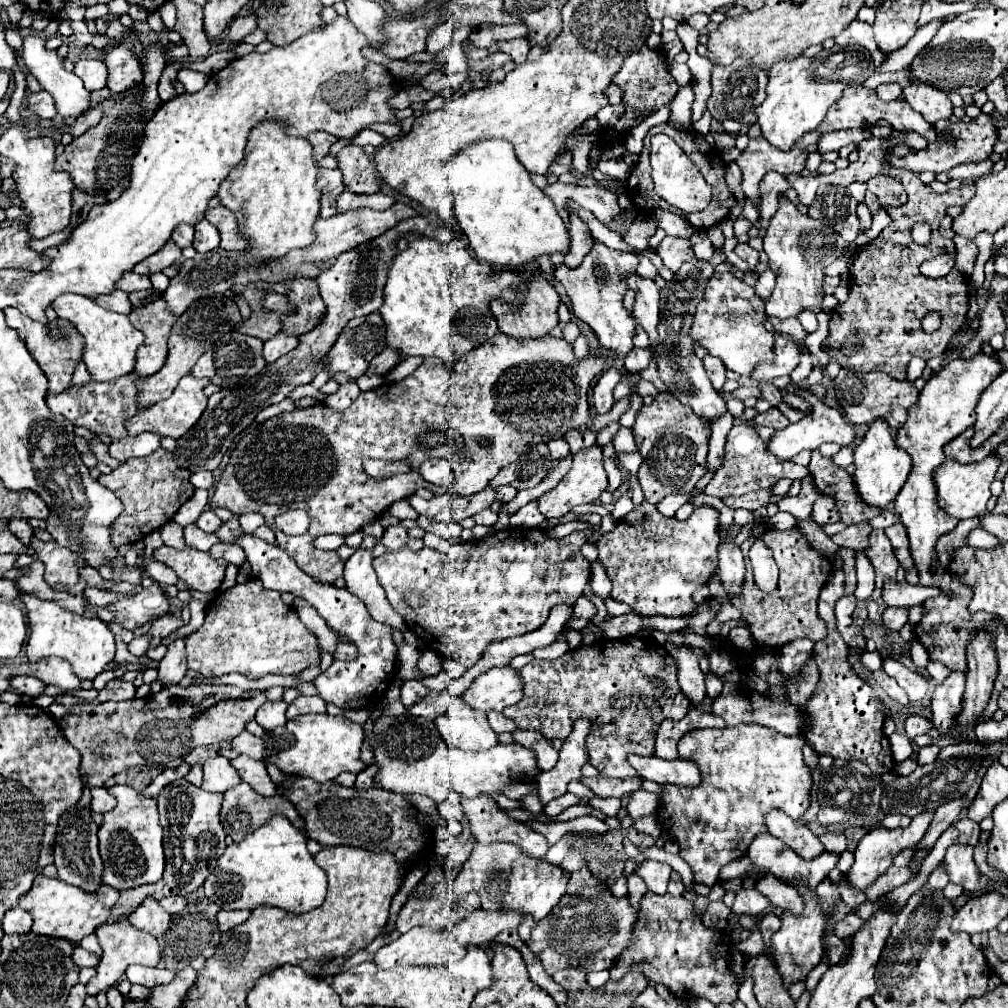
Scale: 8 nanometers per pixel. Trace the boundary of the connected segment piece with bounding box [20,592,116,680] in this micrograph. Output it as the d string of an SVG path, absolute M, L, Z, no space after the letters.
M22 592L20 598L26 604L28 622L32 630L26 644L26 654L30 662L36 662L46 656L62 656L72 664L72 670L82 680L94 680L100 672L114 668L114 634L110 632L106 622L76 614L56 600L42 600L26 592Z

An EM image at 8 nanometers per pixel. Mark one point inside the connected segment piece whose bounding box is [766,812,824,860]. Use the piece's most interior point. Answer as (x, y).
(793, 833)

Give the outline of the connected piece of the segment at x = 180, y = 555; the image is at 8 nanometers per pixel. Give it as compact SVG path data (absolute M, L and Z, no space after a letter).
M162 546L154 550L154 558L166 566L170 566L178 578L182 578L190 588L200 592L214 592L224 580L224 572L228 562L222 558L212 558L210 552L202 552L196 548L170 548Z

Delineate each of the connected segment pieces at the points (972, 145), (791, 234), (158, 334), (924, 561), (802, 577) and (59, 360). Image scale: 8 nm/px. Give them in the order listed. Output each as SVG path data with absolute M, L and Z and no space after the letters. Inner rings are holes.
M980 112L970 124L962 124L962 122L952 122L952 120L940 120L940 124L936 126L936 140L932 144L928 144L924 150L920 152L912 152L906 146L896 146L892 150L892 154L888 154L890 164L898 166L898 168L906 168L912 170L916 174L924 172L924 170L932 170L936 174L950 170L952 166L964 164L964 162L980 162L990 158L992 148L998 140L998 124L1000 124L1000 116L998 114L984 114Z
M784 194L780 196L778 212L774 214L766 236L764 236L764 252L770 260L770 270L776 274L776 288L772 296L766 300L766 314L776 318L790 318L798 312L810 308L812 312L820 312L822 304L822 280L824 280L824 268L832 264L842 248L862 248L868 246L868 240L864 236L858 236L854 244L848 244L842 240L842 236L826 226L822 220L812 220L810 216L802 214L792 200L788 200Z
M160 296L154 302L132 308L130 322L144 334L144 342L136 352L136 372L140 376L152 376L166 362L166 342L178 322L178 314L172 314L166 308L166 300Z
M978 352L974 360L950 360L938 374L934 374L924 390L920 392L918 402L910 408L906 424L896 432L896 446L906 450L912 456L912 472L894 500L894 512L900 516L900 522L906 526L910 538L910 552L918 572L928 572L940 568L936 558L936 540L940 534L952 530L958 520L946 516L938 508L938 490L934 484L934 468L940 468L946 460L944 444L954 440L966 428L974 424L974 408L980 400L980 394L986 386L1004 370L1002 362L994 354Z
M798 526L796 530L782 530L782 532L770 528L764 532L764 542L774 552L774 558L780 568L778 588L774 592L758 590L752 572L748 572L746 590L742 592L740 600L732 600L732 604L750 622L754 644L766 650L774 650L796 638L812 638L816 642L826 638L826 622L820 620L816 612L816 602L820 588L832 574L830 560L810 546L806 534Z
M4 308L4 316L10 328L18 330L22 342L26 344L28 352L32 354L32 358L40 364L42 372L46 374L48 382L50 382L50 392L62 392L70 386L72 382L72 372L76 362L82 358L82 336L78 336L78 332L74 330L74 326L68 320L56 320L56 322L36 322L28 316L22 316L22 312L18 312L16 308ZM54 330L58 330L58 334L54 334Z

